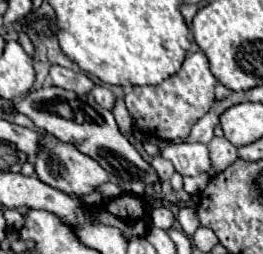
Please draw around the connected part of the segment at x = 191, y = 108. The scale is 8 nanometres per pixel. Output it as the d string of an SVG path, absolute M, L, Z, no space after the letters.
M198 51L184 59L178 73L162 81L160 85L144 85L144 87L132 87L130 93L126 93L124 101L126 107L136 123L136 127L142 133L150 133L158 141L174 141L182 139L190 133L192 125L210 111L214 105L214 87L216 77L210 73L208 57Z

